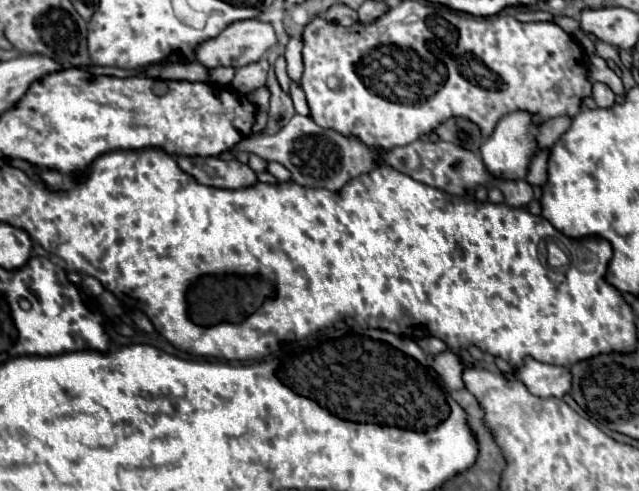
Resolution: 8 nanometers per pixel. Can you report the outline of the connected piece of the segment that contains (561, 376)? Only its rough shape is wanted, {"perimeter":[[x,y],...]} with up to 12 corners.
{"perimeter":[[528,357],[516,375],[538,397],[572,389],[568,367]]}

